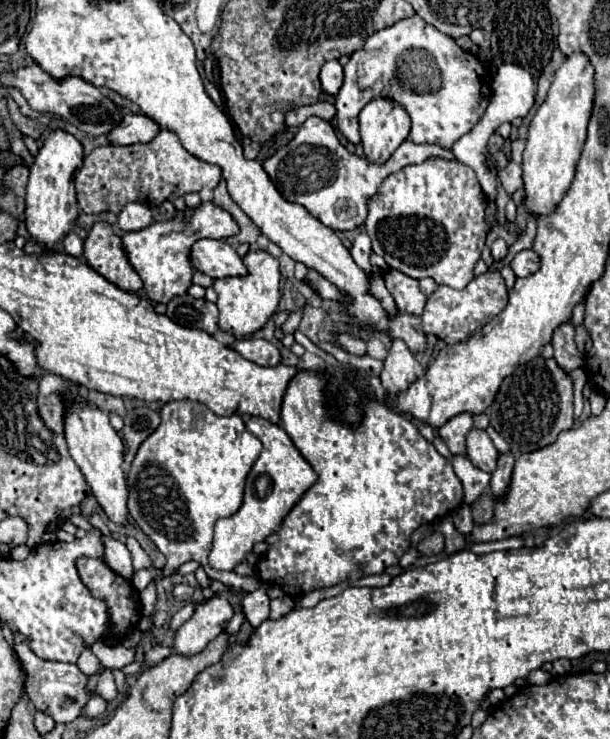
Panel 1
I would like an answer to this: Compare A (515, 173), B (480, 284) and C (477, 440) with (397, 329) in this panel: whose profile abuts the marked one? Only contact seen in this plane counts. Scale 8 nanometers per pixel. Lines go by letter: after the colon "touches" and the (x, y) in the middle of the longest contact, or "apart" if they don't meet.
A: apart
B: touches (421, 327)
C: apart

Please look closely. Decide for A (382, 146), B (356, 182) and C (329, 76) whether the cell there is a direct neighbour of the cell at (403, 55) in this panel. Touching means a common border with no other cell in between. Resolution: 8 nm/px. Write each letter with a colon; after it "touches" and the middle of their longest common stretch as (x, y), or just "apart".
A: touches (392, 101)
B: touches (429, 143)
C: touches (342, 82)

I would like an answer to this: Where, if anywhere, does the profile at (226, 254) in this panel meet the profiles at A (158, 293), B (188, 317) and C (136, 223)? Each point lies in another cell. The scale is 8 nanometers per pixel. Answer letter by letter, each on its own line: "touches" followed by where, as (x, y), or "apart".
A: touches (200, 240)
B: apart
C: apart

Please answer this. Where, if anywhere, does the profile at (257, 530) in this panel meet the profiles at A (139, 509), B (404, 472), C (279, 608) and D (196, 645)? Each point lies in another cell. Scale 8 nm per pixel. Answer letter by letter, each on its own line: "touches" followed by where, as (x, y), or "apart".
A: touches (243, 487)
B: touches (307, 489)
C: apart
D: apart

